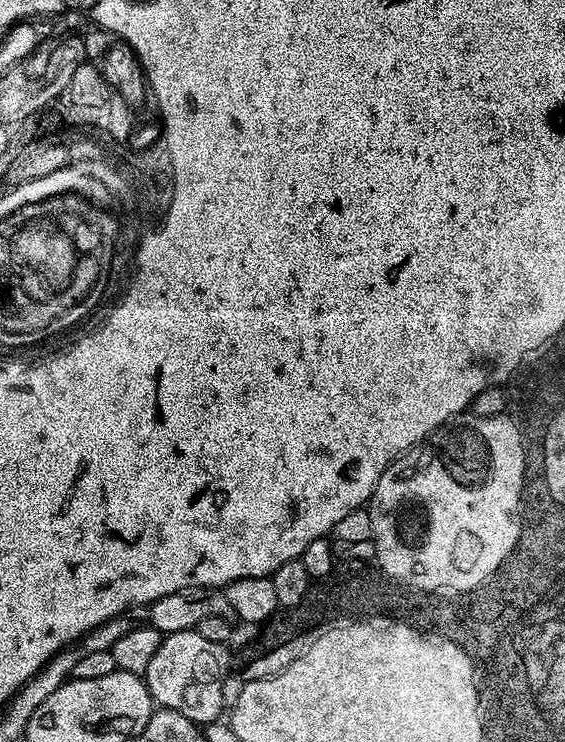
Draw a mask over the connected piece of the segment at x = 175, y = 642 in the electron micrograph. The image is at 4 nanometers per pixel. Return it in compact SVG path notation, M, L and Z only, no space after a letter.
M195 630L167 633L161 639L154 658L150 658L150 666L146 666L146 670L142 674L144 685L150 690L153 701L159 707L174 710L178 714L190 718L198 726L215 724L221 719L220 712L225 711L222 702L222 682L226 675L224 667L228 664L228 656L224 651L226 651L225 645L210 642L208 639L202 638L202 634L198 634Z

